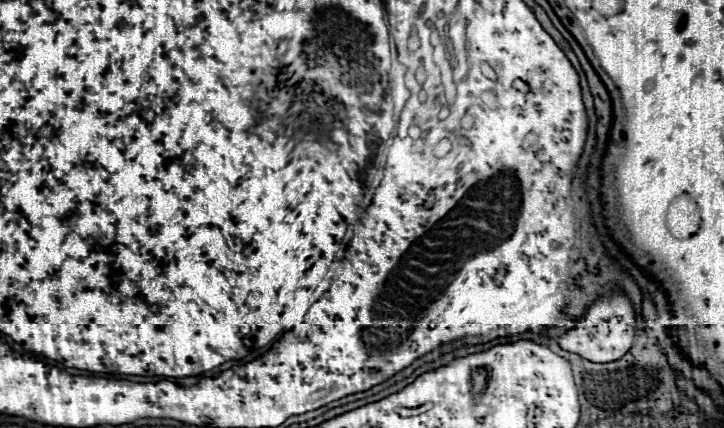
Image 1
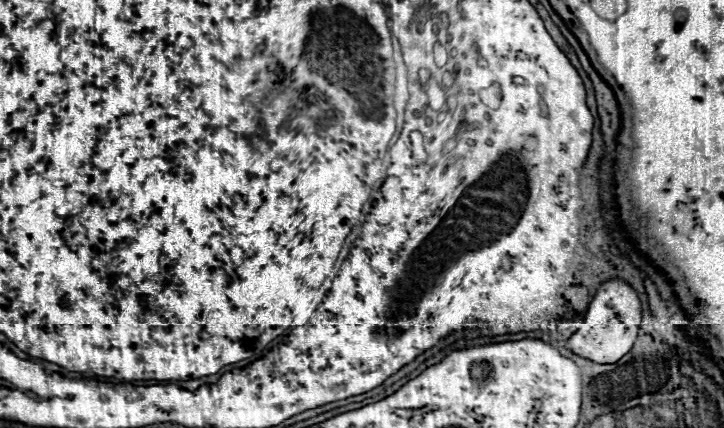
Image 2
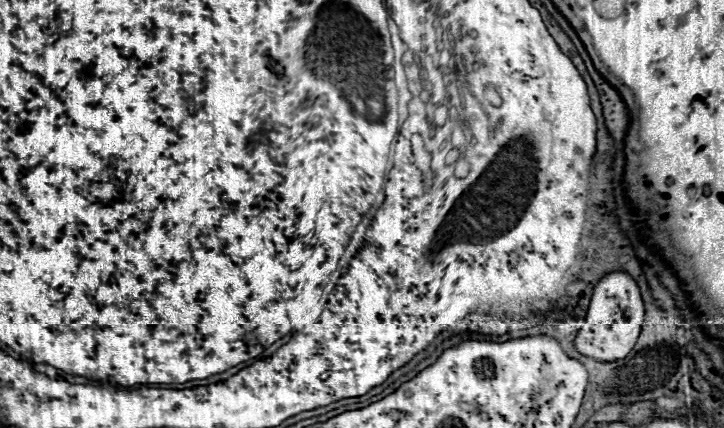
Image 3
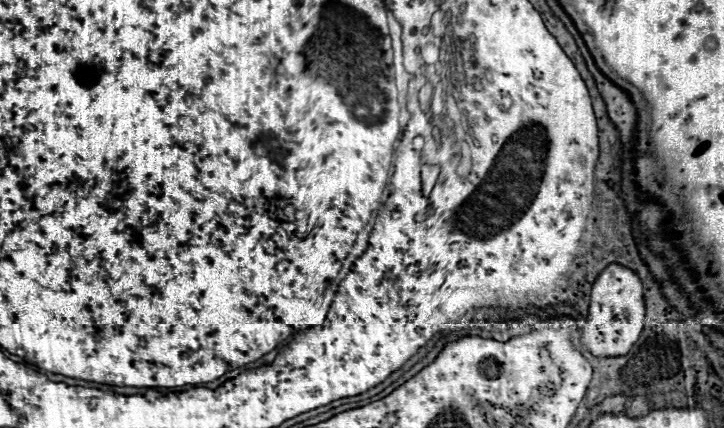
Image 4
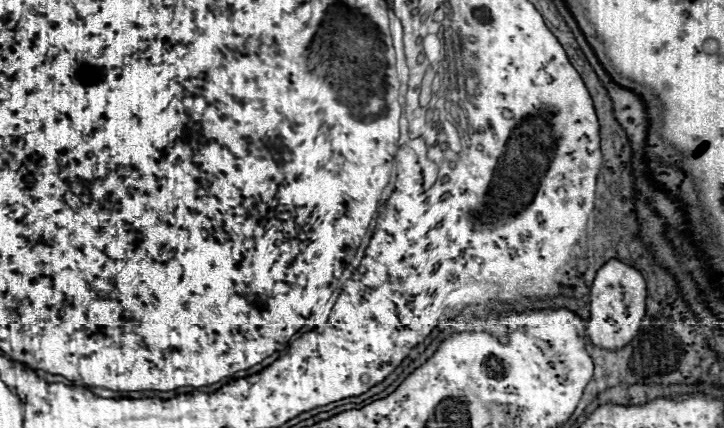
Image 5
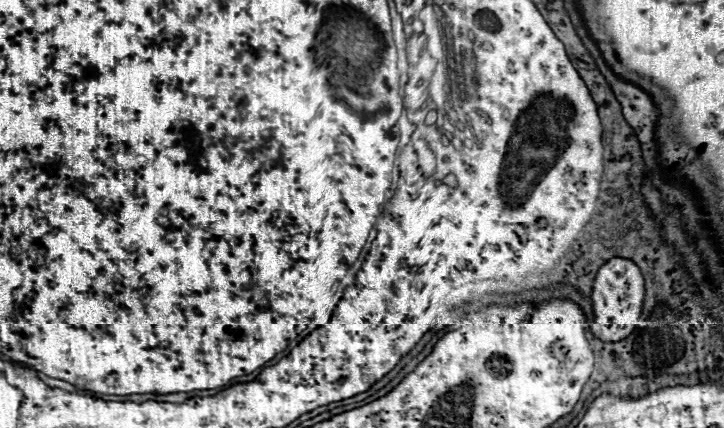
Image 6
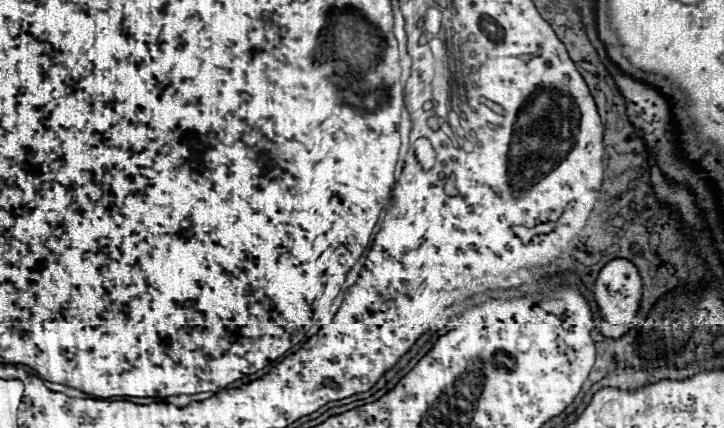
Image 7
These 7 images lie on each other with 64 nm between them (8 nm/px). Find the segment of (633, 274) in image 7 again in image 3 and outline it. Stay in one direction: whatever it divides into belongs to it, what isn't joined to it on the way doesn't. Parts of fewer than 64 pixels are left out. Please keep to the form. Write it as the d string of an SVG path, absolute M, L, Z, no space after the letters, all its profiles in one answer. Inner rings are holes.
M612 272L604 276L593 291L584 324L578 328L578 334L574 338L574 346L580 354L596 358L600 362L620 360L636 344L640 326L644 322L644 304L642 304L640 288L632 276L624 272Z

